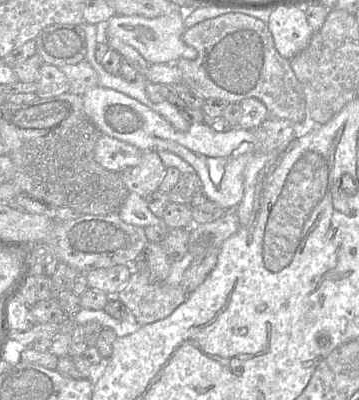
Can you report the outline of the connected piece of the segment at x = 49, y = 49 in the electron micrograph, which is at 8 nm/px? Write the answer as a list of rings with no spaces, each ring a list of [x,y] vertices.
[[[53,24],[45,27],[35,38],[36,53],[44,63],[58,68],[83,61],[87,53],[86,35],[83,24]]]

